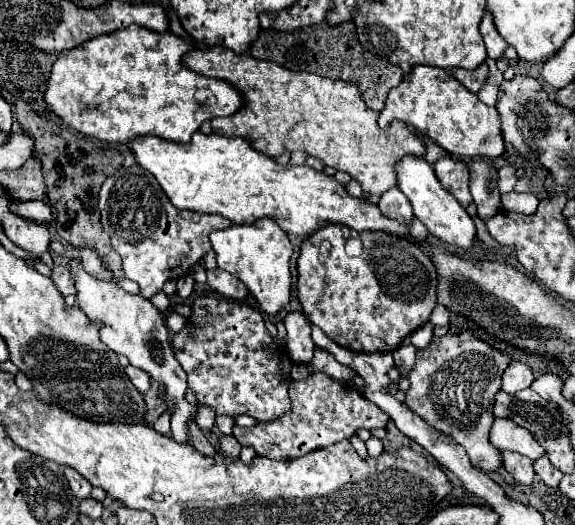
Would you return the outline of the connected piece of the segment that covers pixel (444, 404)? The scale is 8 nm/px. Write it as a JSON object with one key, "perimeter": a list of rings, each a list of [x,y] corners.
{"perimeter":[[[451,326],[445,336],[433,338],[427,348],[417,350],[415,366],[407,376],[411,390],[405,392],[405,404],[429,426],[461,444],[471,464],[483,472],[495,472],[503,464],[501,452],[489,444],[489,430],[495,420],[493,400],[501,390],[501,374],[509,362],[499,350],[477,340],[463,328]]]}

